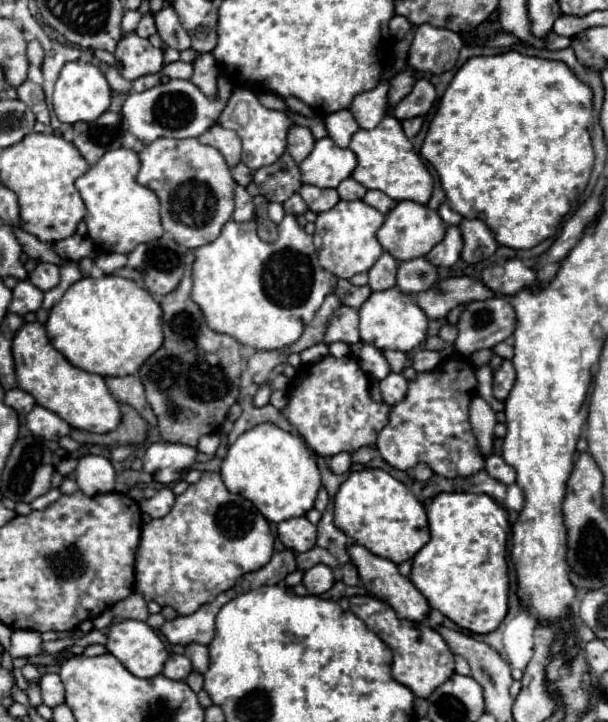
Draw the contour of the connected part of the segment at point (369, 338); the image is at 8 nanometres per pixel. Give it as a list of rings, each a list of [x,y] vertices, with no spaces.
[[[387,289],[379,293],[371,293],[371,297],[359,309],[359,331],[361,339],[375,345],[377,349],[397,349],[397,351],[411,351],[425,341],[427,333],[427,315],[417,307],[411,295],[401,293],[399,289]]]

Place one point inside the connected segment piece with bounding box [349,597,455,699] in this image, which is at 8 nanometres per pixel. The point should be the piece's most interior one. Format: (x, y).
(421, 659)

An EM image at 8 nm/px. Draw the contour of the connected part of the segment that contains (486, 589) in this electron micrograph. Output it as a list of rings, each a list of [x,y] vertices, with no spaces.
[[[439,493],[427,507],[431,541],[413,557],[409,579],[425,595],[429,607],[441,611],[447,619],[471,633],[487,635],[499,627],[509,611],[509,565],[507,511],[487,495],[475,493]]]

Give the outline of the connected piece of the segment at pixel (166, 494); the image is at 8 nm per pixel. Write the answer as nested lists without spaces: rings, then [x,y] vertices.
[[[163,487],[159,489],[151,499],[141,499],[139,501],[139,507],[143,513],[147,513],[149,517],[165,517],[171,507],[175,503],[175,495],[169,487]]]

